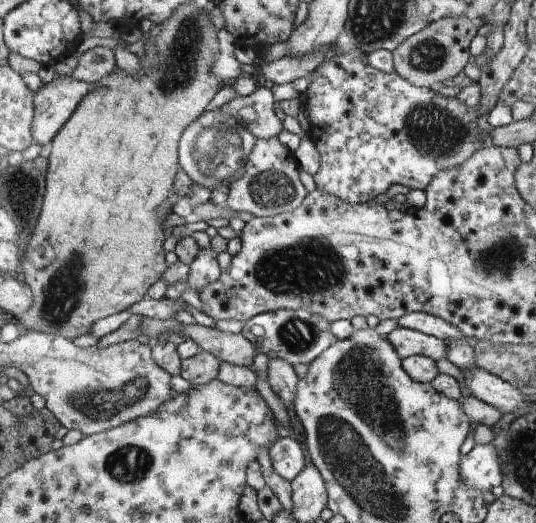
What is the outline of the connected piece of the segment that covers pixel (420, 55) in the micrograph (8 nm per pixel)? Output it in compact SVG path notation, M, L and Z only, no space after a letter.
M446 17L430 23L423 31L411 36L393 53L396 72L417 87L435 88L440 83L455 79L470 62L470 44L478 36L485 18Z

